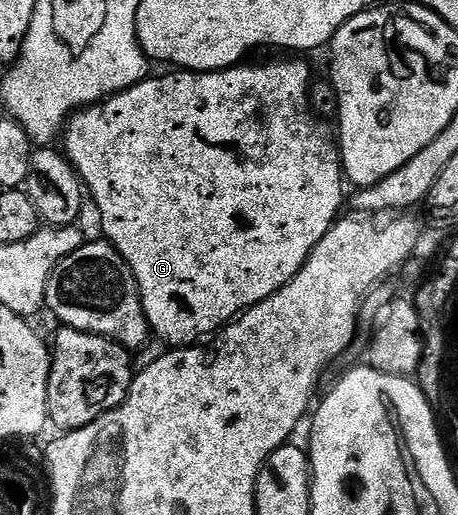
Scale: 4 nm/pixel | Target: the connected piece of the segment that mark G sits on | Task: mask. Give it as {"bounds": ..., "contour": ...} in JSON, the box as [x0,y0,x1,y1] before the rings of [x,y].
{"bounds":[63,62,343,348],"contour":[[[265,62],[262,66],[245,65],[246,64],[238,64],[236,66],[231,66],[228,70],[213,70],[209,74],[169,72],[173,74],[165,74],[162,78],[150,76],[146,78],[145,81],[132,86],[129,90],[120,90],[118,94],[113,94],[109,98],[106,98],[104,102],[94,102],[92,106],[86,106],[76,111],[76,113],[66,121],[63,131],[63,142],[65,138],[63,153],[65,157],[68,158],[70,164],[77,167],[77,175],[81,177],[88,197],[91,199],[91,202],[93,198],[94,204],[97,205],[97,214],[101,217],[101,230],[106,234],[102,235],[107,239],[110,246],[113,246],[121,253],[123,260],[133,269],[133,275],[135,276],[137,287],[141,293],[143,312],[149,321],[150,331],[173,348],[192,346],[200,343],[202,340],[208,339],[210,336],[216,335],[218,331],[228,326],[230,322],[244,314],[245,311],[251,309],[255,304],[259,304],[263,300],[267,300],[267,296],[279,292],[279,288],[283,288],[287,285],[287,283],[301,271],[303,264],[311,256],[311,252],[314,248],[319,244],[319,240],[323,240],[323,236],[327,236],[327,232],[332,228],[333,223],[338,221],[339,215],[342,213],[342,211],[340,212],[341,182],[343,183],[341,152],[338,143],[335,141],[334,131],[330,129],[330,127],[328,130],[328,128],[320,122],[322,119],[318,117],[311,105],[311,77],[309,78],[308,64],[305,62]]]}

